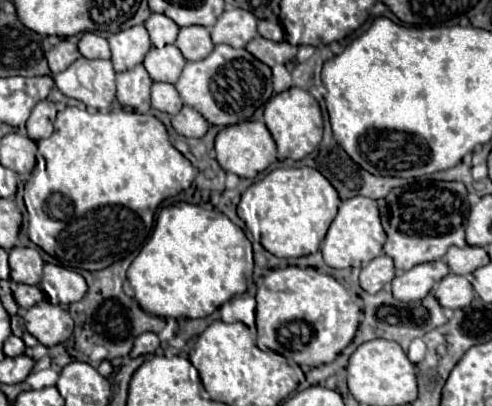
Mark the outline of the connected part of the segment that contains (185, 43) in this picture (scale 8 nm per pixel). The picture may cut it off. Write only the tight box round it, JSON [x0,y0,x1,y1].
[176,26,214,60]

